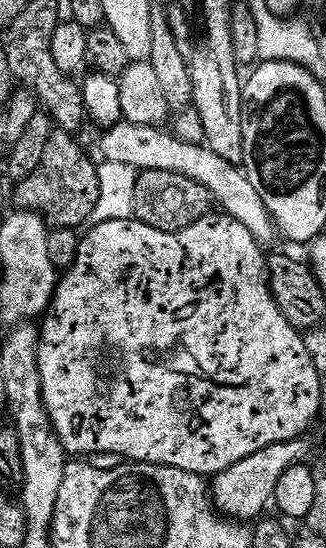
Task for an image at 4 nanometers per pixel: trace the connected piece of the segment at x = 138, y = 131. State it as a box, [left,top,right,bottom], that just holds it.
[100,123,276,245]

